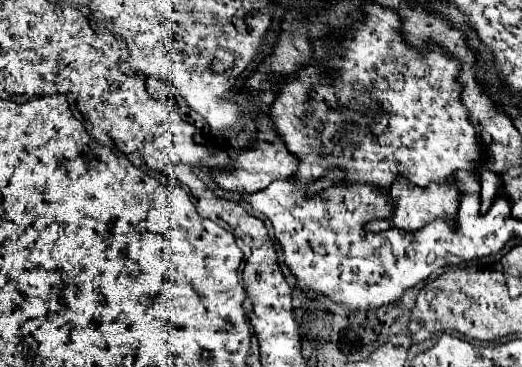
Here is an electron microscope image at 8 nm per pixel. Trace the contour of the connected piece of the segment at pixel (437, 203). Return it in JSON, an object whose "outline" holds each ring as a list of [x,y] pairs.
{"outline":[[[398,179],[394,181],[394,187],[390,187],[388,191],[388,197],[394,201],[394,217],[390,221],[370,221],[366,223],[366,229],[368,231],[382,231],[382,229],[390,229],[390,227],[402,227],[404,231],[416,231],[418,227],[430,223],[432,219],[448,219],[448,223],[454,221],[454,215],[456,215],[456,207],[458,207],[458,191],[456,191],[456,183],[450,181],[450,183],[430,183],[428,187],[424,189],[418,189],[418,187],[412,187],[412,183],[408,183],[406,179]]]}

